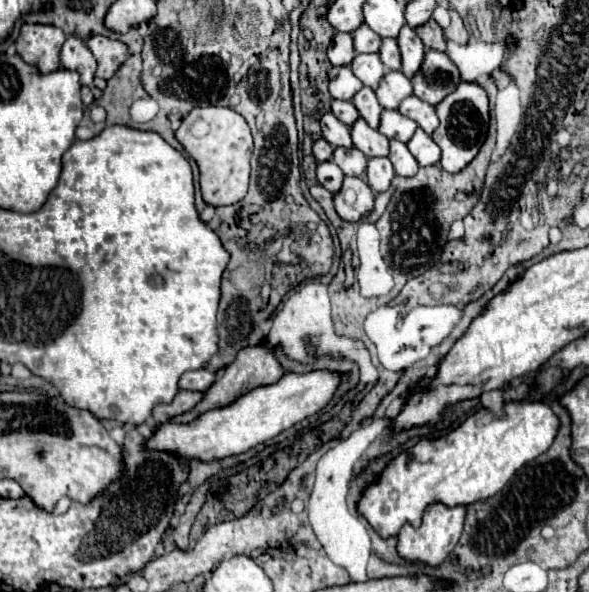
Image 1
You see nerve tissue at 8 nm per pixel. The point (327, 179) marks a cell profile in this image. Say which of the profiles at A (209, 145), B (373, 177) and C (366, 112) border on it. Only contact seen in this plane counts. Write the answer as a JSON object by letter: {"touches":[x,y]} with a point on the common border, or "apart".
{"A":"apart","B":"apart","C":"apart"}

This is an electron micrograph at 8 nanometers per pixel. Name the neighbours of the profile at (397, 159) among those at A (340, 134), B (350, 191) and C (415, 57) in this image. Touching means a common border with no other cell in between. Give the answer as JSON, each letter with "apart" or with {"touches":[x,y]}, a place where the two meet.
{"A":"apart","B":"apart","C":"apart"}

